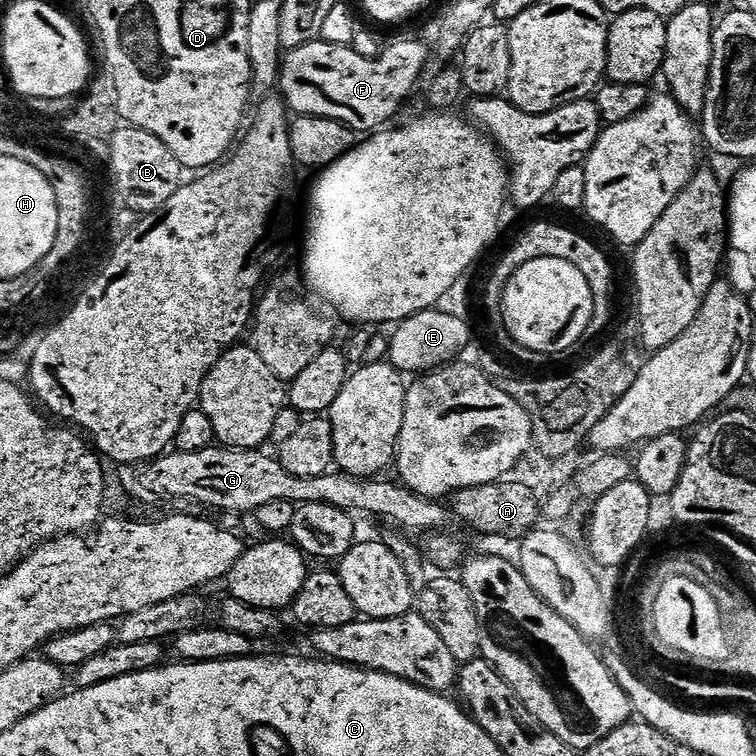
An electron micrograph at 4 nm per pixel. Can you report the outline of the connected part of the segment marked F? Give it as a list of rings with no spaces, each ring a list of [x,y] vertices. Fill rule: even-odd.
[[[321,38],[313,44],[293,48],[283,57],[282,67],[279,69],[278,88],[293,113],[301,116],[325,116],[347,124],[357,134],[372,134],[387,125],[384,123],[403,106],[404,99],[415,90],[416,84],[421,83],[421,76],[429,61],[429,47],[420,38],[400,40],[389,48],[387,46],[376,59],[356,54],[351,46],[328,44]]]

